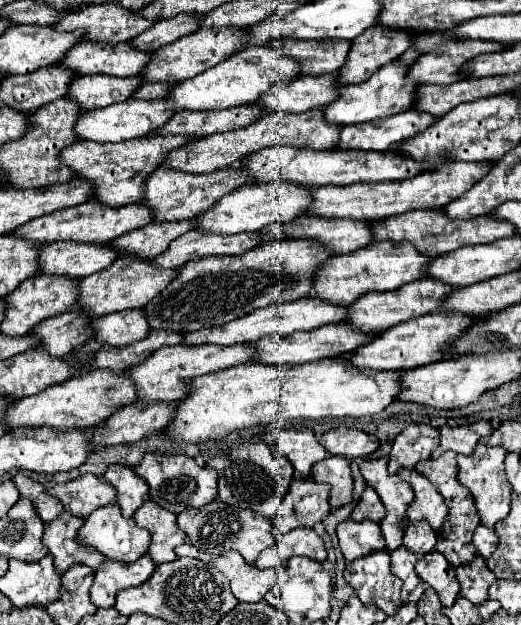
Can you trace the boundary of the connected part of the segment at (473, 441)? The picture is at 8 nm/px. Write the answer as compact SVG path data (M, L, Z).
M477 421L477 423L461 425L461 427L443 427L441 429L441 445L435 449L433 457L443 455L445 451L471 455L471 451L475 451L475 445L479 443L479 439L485 435L491 435L489 421Z

